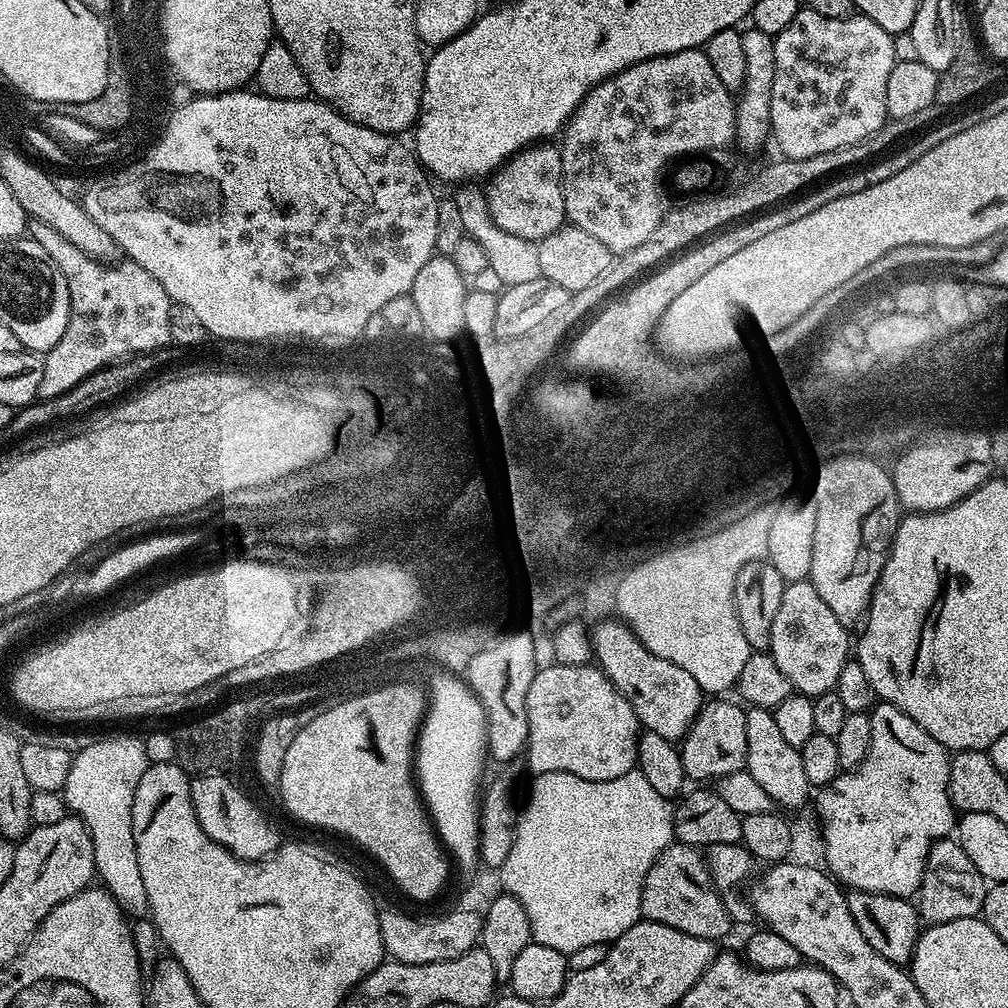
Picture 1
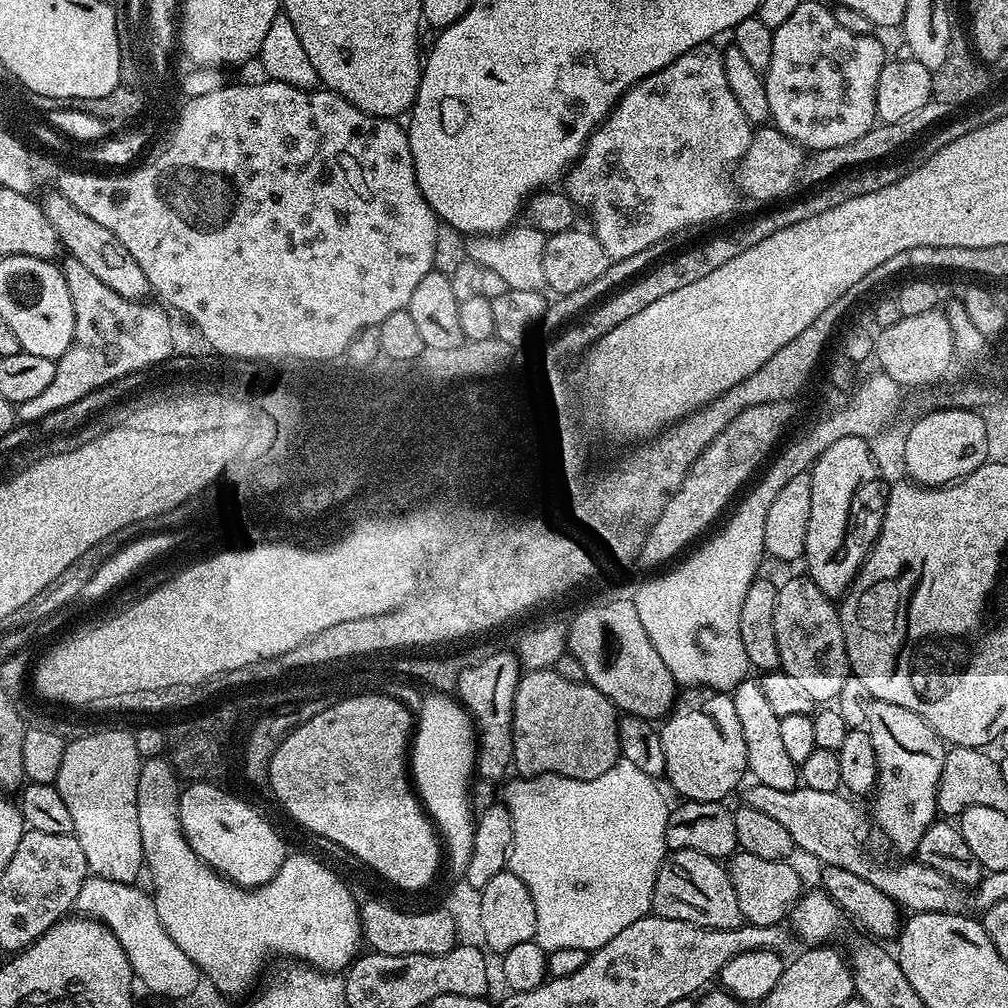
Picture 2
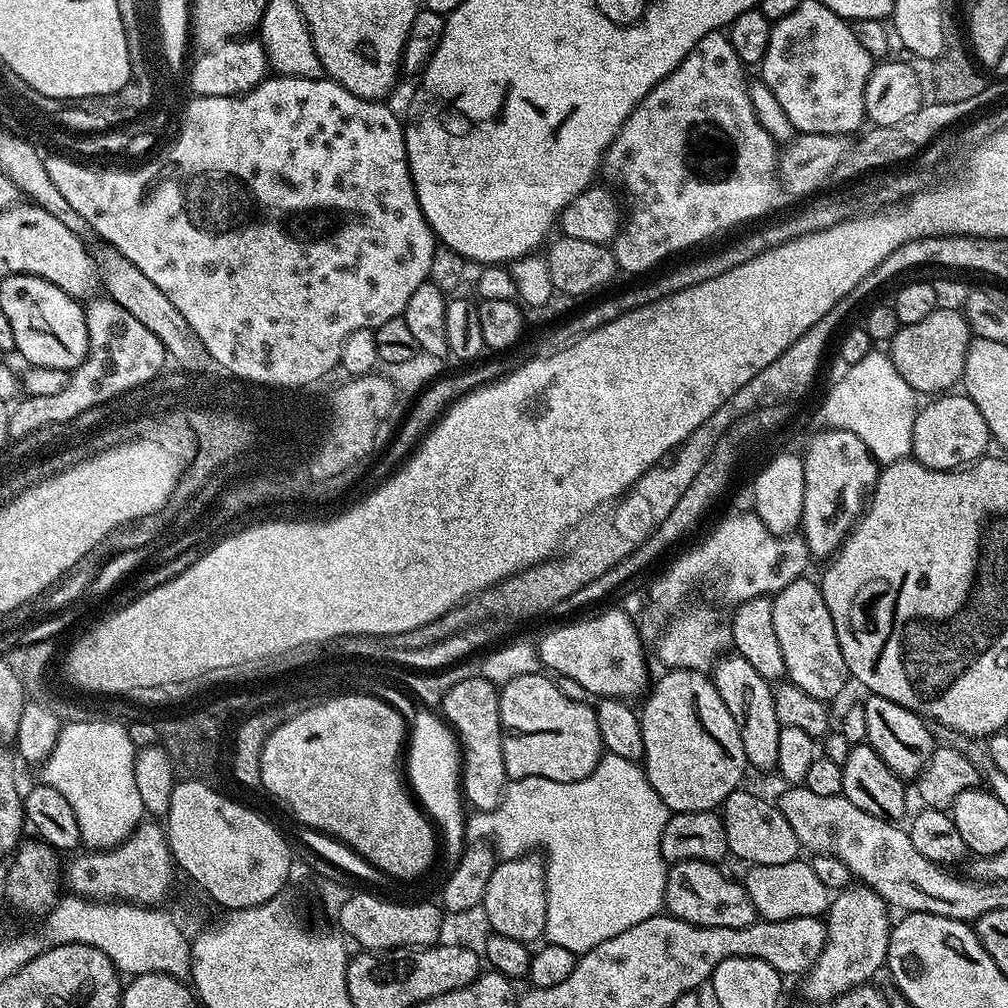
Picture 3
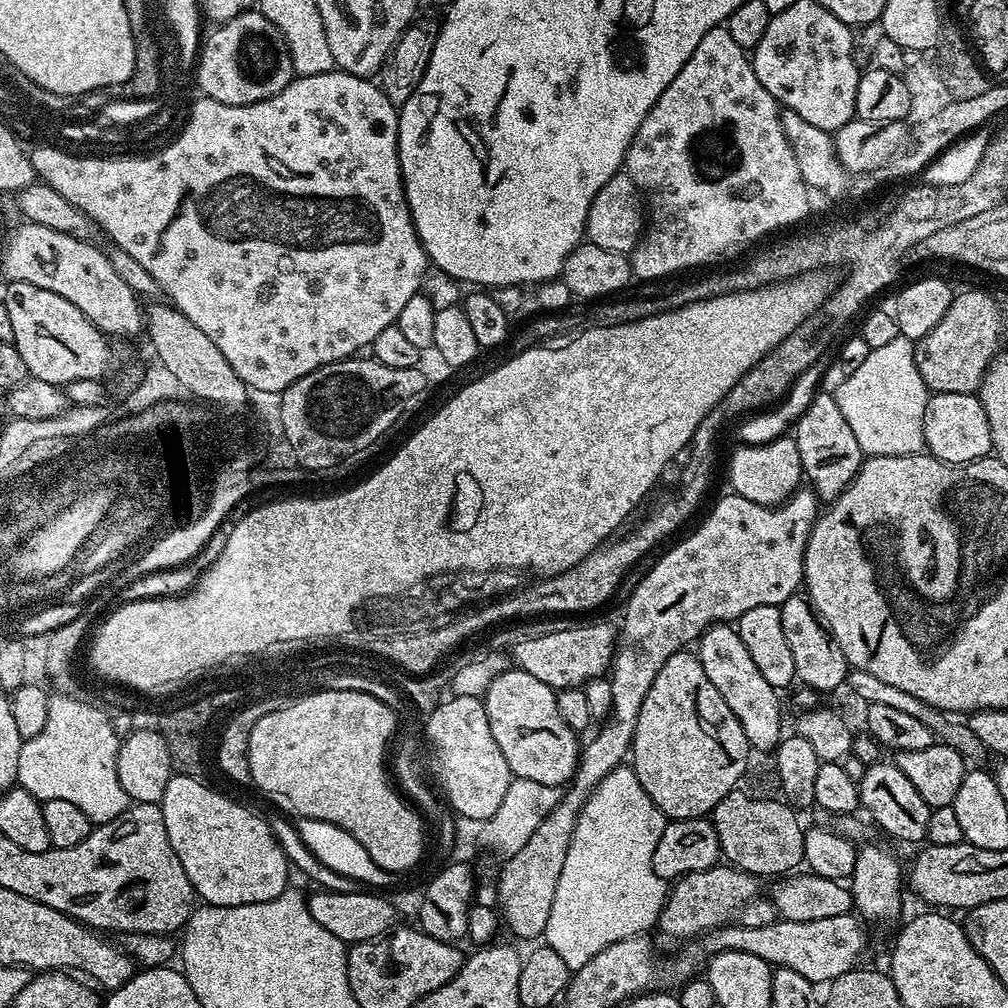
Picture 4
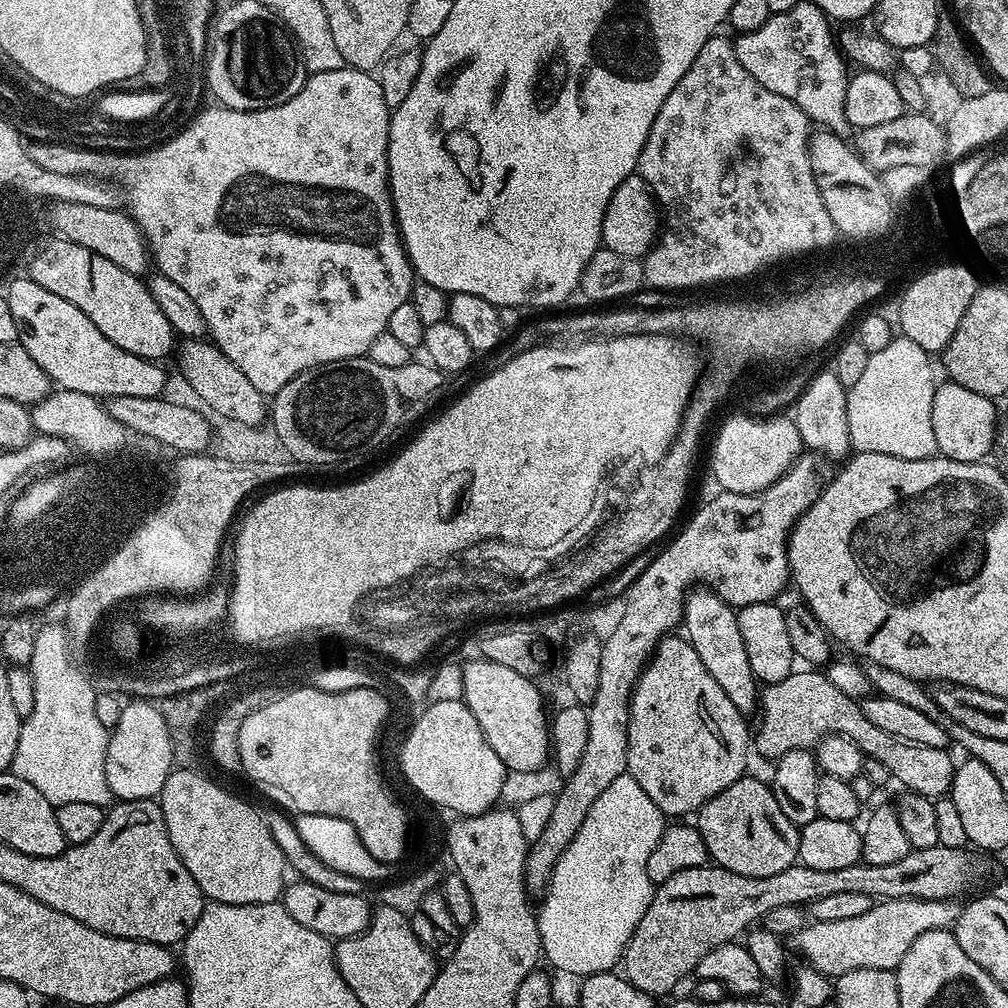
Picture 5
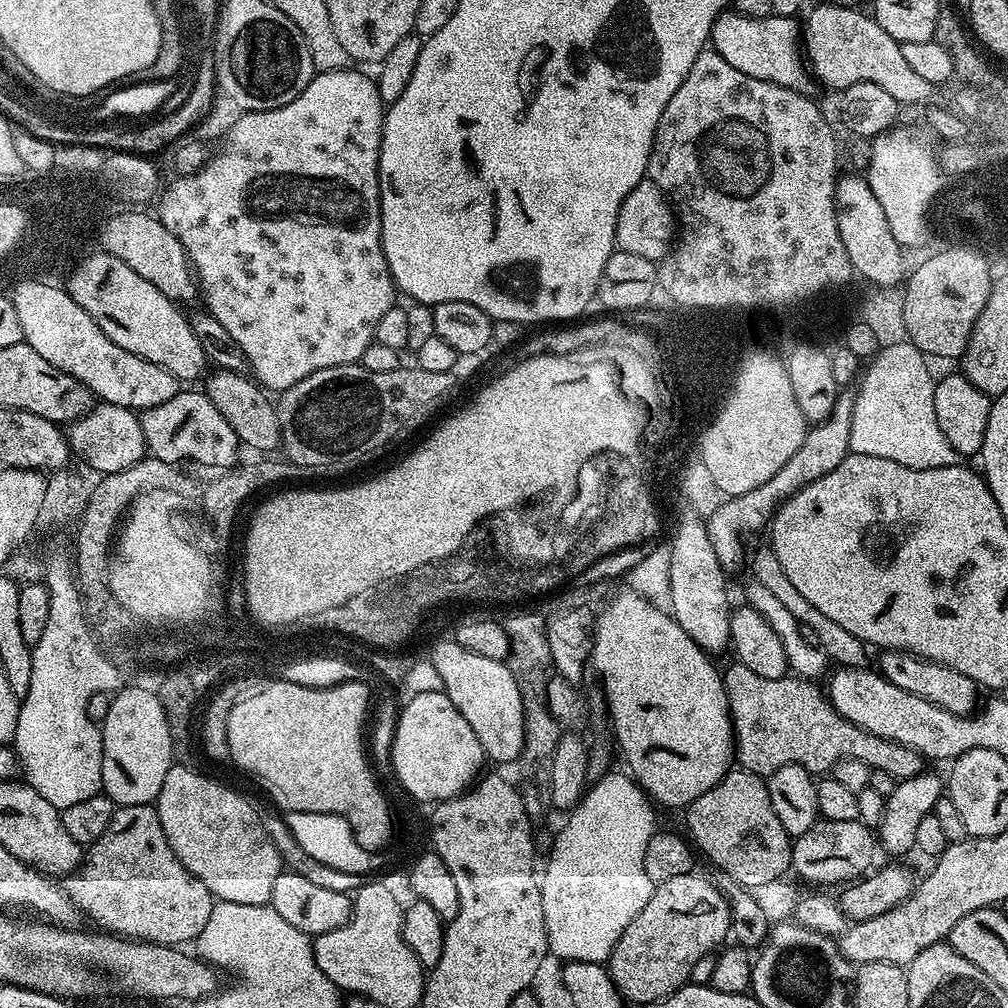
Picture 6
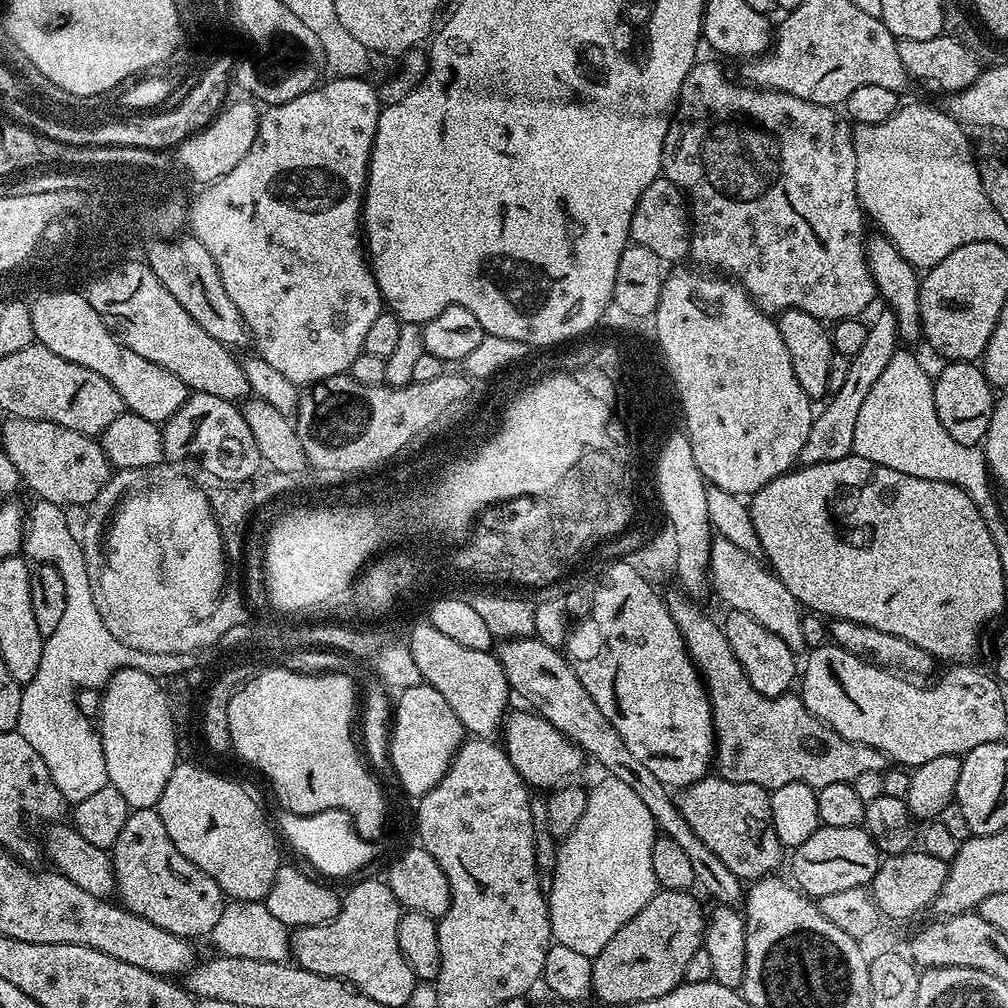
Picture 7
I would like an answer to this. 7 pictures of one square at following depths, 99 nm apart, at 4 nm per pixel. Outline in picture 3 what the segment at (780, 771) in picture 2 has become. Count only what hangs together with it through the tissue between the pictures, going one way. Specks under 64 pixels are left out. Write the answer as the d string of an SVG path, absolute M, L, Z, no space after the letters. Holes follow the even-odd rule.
M726 654L717 661L711 673L718 694L722 694L722 702L726 702L726 710L734 714L734 722L742 734L742 750L746 754L749 765L760 772L772 772L778 762L778 734L781 725L778 714L774 714L773 685L746 658L735 654Z

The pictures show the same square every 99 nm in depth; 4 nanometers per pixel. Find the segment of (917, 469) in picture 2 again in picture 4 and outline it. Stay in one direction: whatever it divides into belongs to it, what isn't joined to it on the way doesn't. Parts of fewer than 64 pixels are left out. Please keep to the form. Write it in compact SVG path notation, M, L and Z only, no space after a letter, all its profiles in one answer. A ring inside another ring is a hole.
M971 392L929 395L924 415L924 448L931 456L947 464L969 464L989 455L992 452L990 422L979 395Z

